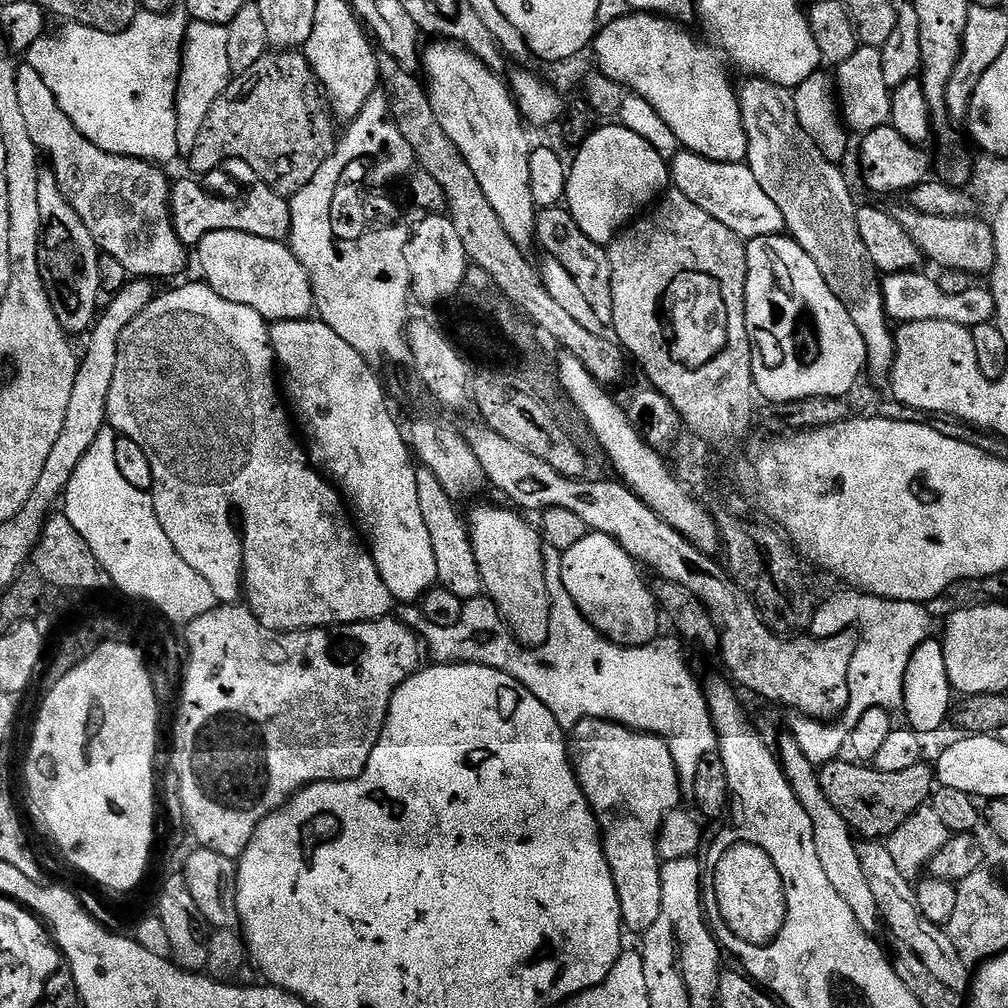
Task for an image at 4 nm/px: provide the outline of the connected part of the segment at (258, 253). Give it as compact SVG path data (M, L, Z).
M222 230L202 237L198 251L203 279L222 298L258 310L269 322L307 320L313 315L312 280L287 243Z

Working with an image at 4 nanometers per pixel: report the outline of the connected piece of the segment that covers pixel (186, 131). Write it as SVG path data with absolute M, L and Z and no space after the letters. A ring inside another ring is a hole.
M192 20L188 33L184 35L184 54L180 57L180 81L176 91L176 117L178 118L178 153L181 157L191 156L198 134L202 134L202 122L210 114L210 106L234 79L230 66L230 54L226 54L228 30L223 24L211 24Z

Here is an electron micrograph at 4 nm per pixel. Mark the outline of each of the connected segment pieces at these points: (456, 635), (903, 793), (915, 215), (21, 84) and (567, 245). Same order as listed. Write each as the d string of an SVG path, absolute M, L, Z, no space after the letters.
M552 578L546 582L548 591L548 631L539 641L540 648L525 646L514 642L512 631L500 618L500 611L491 600L483 595L475 596L472 600L463 601L460 617L450 626L434 626L434 622L420 613L419 607L404 606L398 612L398 618L406 627L412 629L420 637L423 647L438 664L485 664L494 670L502 670L510 674L534 698L546 706L560 723L560 727L571 730L583 720L613 720L615 724L625 724L637 732L648 732L652 736L660 736L670 746L670 754L674 758L674 766L680 775L681 785L692 786L695 775L698 774L699 760L708 752L715 752L718 748L716 726L712 722L712 715L708 709L708 698L702 684L696 681L692 668L685 657L686 648L682 644L679 648L660 648L655 639L649 641L652 648L645 644L639 646L625 646L615 644L604 637L593 624L574 606L570 594L566 594L564 587L552 588Z
M837 758L819 769L820 785L834 810L842 814L853 833L869 840L890 837L902 822L906 822L906 818L910 818L910 814L929 803L936 784L931 763L921 762L897 772L879 772L875 766L844 759Z
M911 206L895 209L896 221L910 234L910 238L919 246L925 261L933 260L937 269L954 268L956 270L977 274L991 273L996 261L996 247L992 225L986 219L976 220L975 215L958 218L938 218L934 214L922 214Z
M21 63L17 67L18 99L22 106L22 115L26 118L26 127L30 130L30 138L34 138L34 146L50 163L50 170L56 176L58 186L64 197L74 206L78 218L90 230L96 247L105 256L118 258L122 266L132 278L157 278L156 276L172 276L180 272L187 262L186 245L178 238L176 228L172 224L172 189L170 179L163 167L151 160L139 160L137 156L119 156L113 152L102 150L94 142L80 133L74 121L62 110L62 106L54 98L50 86L36 69L35 63Z
M564 206L542 208L537 211L535 239L538 244L540 240L547 255L562 262L566 274L574 278L574 283L582 289L586 302L590 302L594 314L598 314L598 322L602 322L605 326L611 325L614 318L614 290L607 247L603 244L595 244L590 238L586 238L586 234L578 230L578 222L574 222L574 218Z

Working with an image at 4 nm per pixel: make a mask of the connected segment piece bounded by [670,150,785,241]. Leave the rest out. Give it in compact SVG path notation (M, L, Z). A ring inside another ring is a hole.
M680 150L670 160L670 180L675 191L686 194L694 206L702 206L706 214L718 218L722 226L734 230L745 241L756 236L778 236L785 231L782 210L758 186L758 178L754 178L747 163L723 164L707 160L697 152Z

